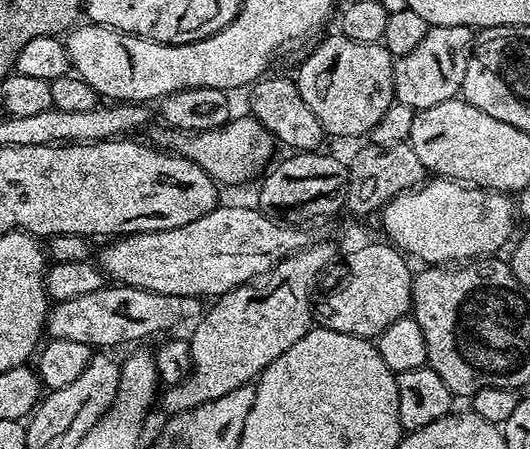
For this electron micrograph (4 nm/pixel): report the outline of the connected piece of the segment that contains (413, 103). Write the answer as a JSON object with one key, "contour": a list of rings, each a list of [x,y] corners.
{"contour":[[[430,26],[427,36],[423,36],[418,47],[393,63],[395,101],[407,104],[407,108],[416,112],[435,108],[435,104],[458,97],[474,41],[475,30],[472,26]]]}

